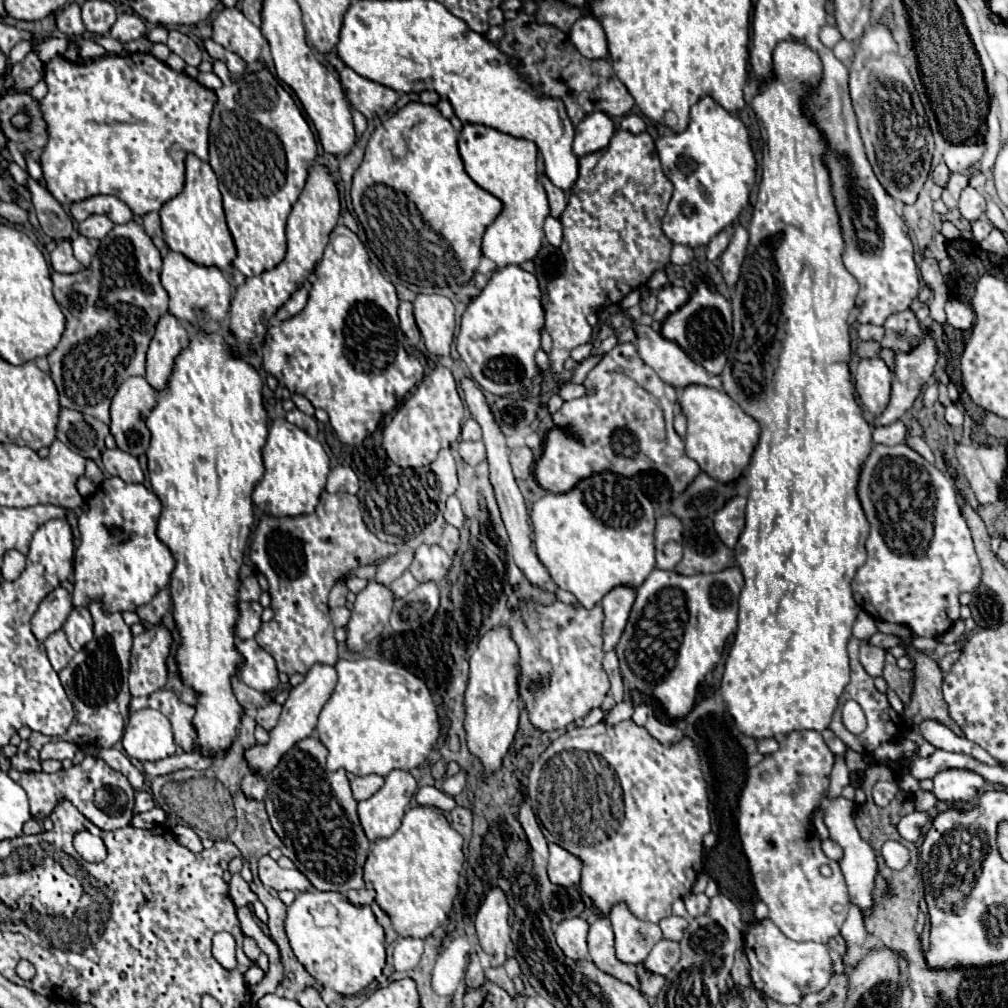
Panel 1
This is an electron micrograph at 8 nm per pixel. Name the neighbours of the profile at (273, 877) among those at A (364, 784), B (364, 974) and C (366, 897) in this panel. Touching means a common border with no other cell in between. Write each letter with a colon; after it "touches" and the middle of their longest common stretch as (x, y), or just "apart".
A: apart
B: touches (303, 890)
C: apart

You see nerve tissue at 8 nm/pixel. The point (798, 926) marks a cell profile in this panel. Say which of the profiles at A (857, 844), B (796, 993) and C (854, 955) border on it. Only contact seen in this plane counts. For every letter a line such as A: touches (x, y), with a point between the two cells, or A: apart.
A: touches (845, 881)
B: touches (791, 938)
C: touches (845, 919)

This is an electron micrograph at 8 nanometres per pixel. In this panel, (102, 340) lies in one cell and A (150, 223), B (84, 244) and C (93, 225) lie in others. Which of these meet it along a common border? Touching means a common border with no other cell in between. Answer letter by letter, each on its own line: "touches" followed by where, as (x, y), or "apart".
A: touches (148, 235)
B: touches (94, 256)
C: touches (108, 232)

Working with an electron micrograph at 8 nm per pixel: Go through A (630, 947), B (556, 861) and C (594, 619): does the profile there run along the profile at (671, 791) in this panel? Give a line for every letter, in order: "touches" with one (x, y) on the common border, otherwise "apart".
A: touches (631, 913)
B: touches (571, 854)
C: touches (569, 726)

